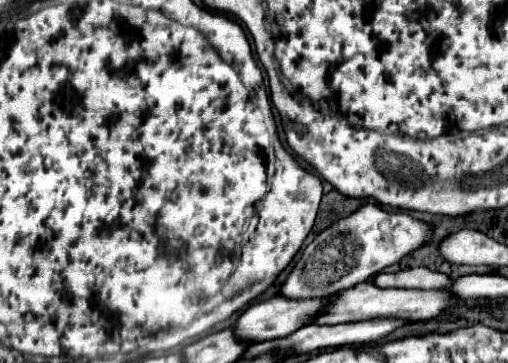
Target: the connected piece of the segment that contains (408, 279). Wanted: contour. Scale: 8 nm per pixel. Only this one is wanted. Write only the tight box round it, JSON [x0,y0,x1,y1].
[375,267,453,289]

